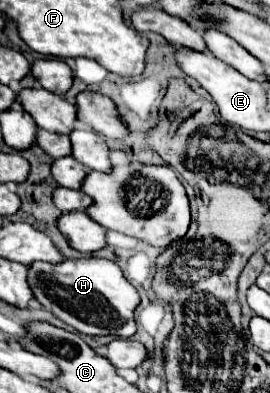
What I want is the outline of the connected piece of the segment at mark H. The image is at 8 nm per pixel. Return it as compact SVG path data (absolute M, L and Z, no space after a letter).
M91 256L65 260L61 266L37 262L37 266L29 266L29 284L45 310L51 310L59 320L77 328L81 334L113 334L119 338L131 338L137 332L133 312L139 306L141 296L127 282L121 268L111 260Z

